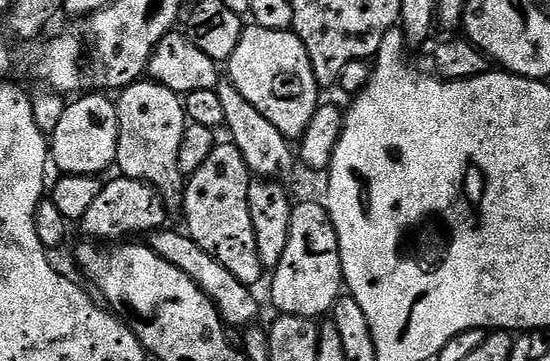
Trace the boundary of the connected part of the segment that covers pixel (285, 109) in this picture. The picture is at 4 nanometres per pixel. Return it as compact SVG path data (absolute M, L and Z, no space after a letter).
M244 26L241 41L237 41L237 49L233 49L233 57L227 60L225 67L231 70L229 82L253 109L262 113L288 140L295 141L302 136L321 102L321 87L314 79L310 55L294 30Z

